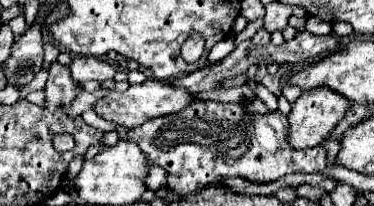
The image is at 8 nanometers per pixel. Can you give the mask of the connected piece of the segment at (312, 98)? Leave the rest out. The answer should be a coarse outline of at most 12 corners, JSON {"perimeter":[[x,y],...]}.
{"perimeter":[[302,93],[288,115],[292,149],[320,145],[346,113],[346,97]]}

